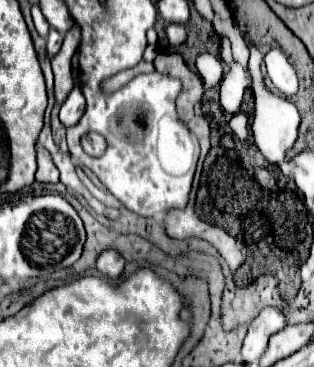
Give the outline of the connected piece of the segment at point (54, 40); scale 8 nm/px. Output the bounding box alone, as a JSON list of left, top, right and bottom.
[47,29,63,57]

